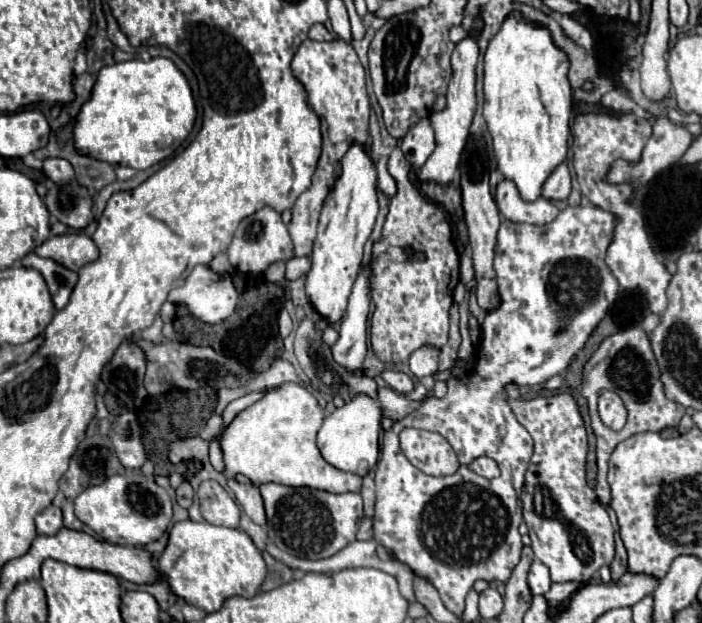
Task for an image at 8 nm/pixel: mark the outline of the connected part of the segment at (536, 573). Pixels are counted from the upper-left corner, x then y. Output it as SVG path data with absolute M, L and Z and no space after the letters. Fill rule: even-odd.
M539 559L533 561L531 569L529 569L529 587L533 595L543 595L549 591L551 587L551 577L549 577L549 569L545 567L545 563L541 563Z

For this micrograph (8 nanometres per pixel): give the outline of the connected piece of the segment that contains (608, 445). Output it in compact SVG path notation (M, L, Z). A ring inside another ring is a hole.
M639 327L619 331L611 337L607 337L599 345L599 349L585 363L581 393L589 401L591 425L593 425L595 437L597 437L599 477L597 477L595 493L597 493L597 497L603 505L609 505L611 503L611 491L609 491L609 483L607 483L607 463L609 463L609 457L611 457L613 449L617 447L617 443L621 443L621 441L625 441L625 439L629 439L631 435L637 435L637 433L645 433L645 431L659 433L667 427L677 427L681 417L685 415L685 407L681 407L679 403L673 403L665 397L663 383L659 379L659 367L657 367L655 355L653 355L651 345L649 345L649 337ZM601 389L613 389L623 399L623 403L627 407L627 423L621 431L613 431L609 427L605 427L603 421L599 419L597 399L599 399Z

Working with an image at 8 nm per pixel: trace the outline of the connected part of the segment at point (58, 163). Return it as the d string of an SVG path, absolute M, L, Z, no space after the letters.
M49 157L49 159L45 159L43 161L43 173L53 181L53 183L67 183L69 179L73 179L73 167L71 167L71 163L69 161L65 161L65 159L53 159L53 157Z

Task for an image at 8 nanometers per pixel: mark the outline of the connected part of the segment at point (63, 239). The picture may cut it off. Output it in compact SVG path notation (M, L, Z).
M65 233L47 239L41 243L35 253L39 257L53 259L71 271L79 271L83 265L93 263L99 259L99 251L95 243L83 233Z

